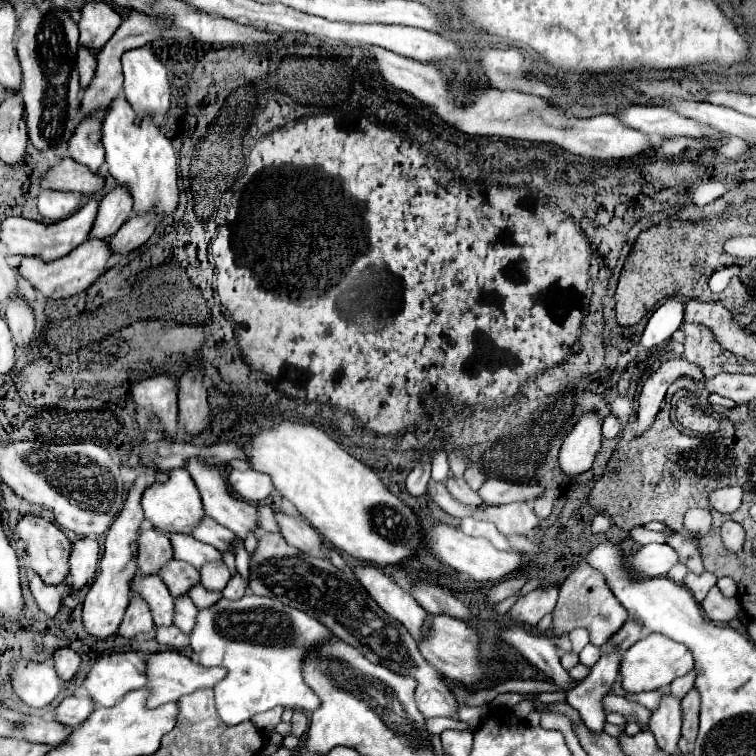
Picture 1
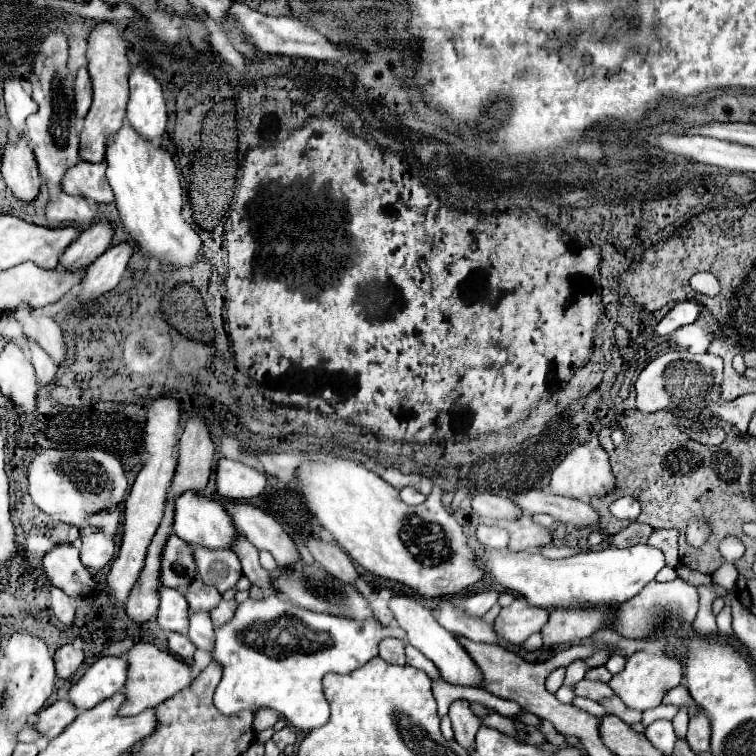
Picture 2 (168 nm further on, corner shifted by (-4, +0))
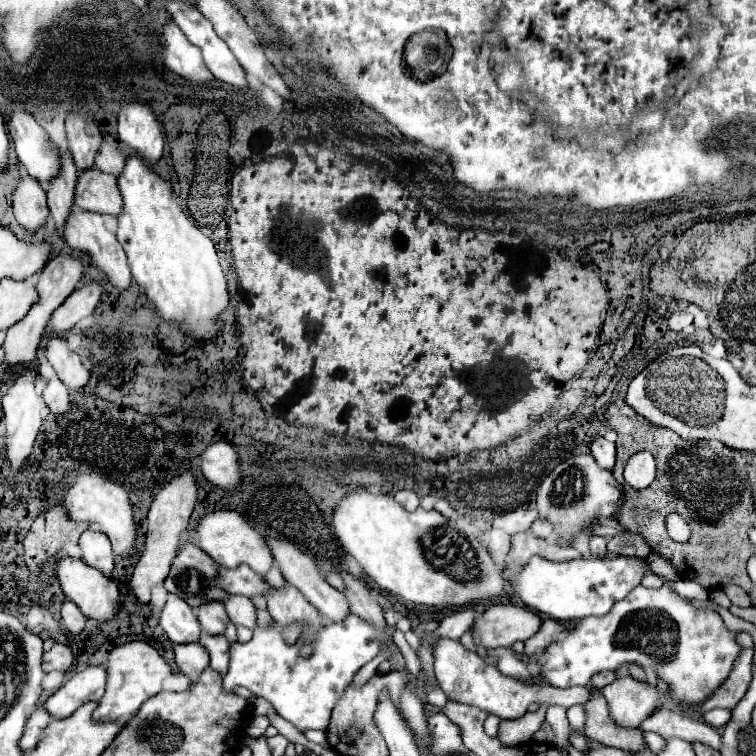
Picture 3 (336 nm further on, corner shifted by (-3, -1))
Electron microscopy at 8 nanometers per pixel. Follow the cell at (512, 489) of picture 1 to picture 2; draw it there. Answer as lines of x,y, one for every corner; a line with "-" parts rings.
526,491
512,497
516,505
520,505
528,515
546,513
556,521
572,525
576,529
596,529
600,523
600,513
594,511
588,503
578,499
566,499
548,491

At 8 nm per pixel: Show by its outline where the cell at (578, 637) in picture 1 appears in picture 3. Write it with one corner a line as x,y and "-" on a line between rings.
549,706
547,710
547,722
551,724
553,732
555,732
555,746
559,750
565,750
567,738
569,738
569,724
567,724
567,716
565,716
567,708
563,706

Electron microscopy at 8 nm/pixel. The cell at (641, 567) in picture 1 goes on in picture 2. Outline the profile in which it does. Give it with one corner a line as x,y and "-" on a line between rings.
634,545
626,549
586,551
568,559
548,559
536,551
498,551
484,549
478,557
486,573
514,595
522,595
532,607
612,607
638,595
656,573
666,565
660,549
650,545

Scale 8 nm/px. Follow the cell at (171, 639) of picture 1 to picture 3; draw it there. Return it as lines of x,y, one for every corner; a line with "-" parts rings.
197,642
175,644
173,652
175,652
177,668
183,674
187,674
191,678
191,682
197,682
199,674
209,666
209,656
207,656
205,648
201,648
201,644
197,644

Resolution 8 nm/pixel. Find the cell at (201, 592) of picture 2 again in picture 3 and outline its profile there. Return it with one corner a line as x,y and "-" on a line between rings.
213,600
211,604
201,604
197,606
195,614
205,634
223,634
225,624
227,624
227,614
221,602

